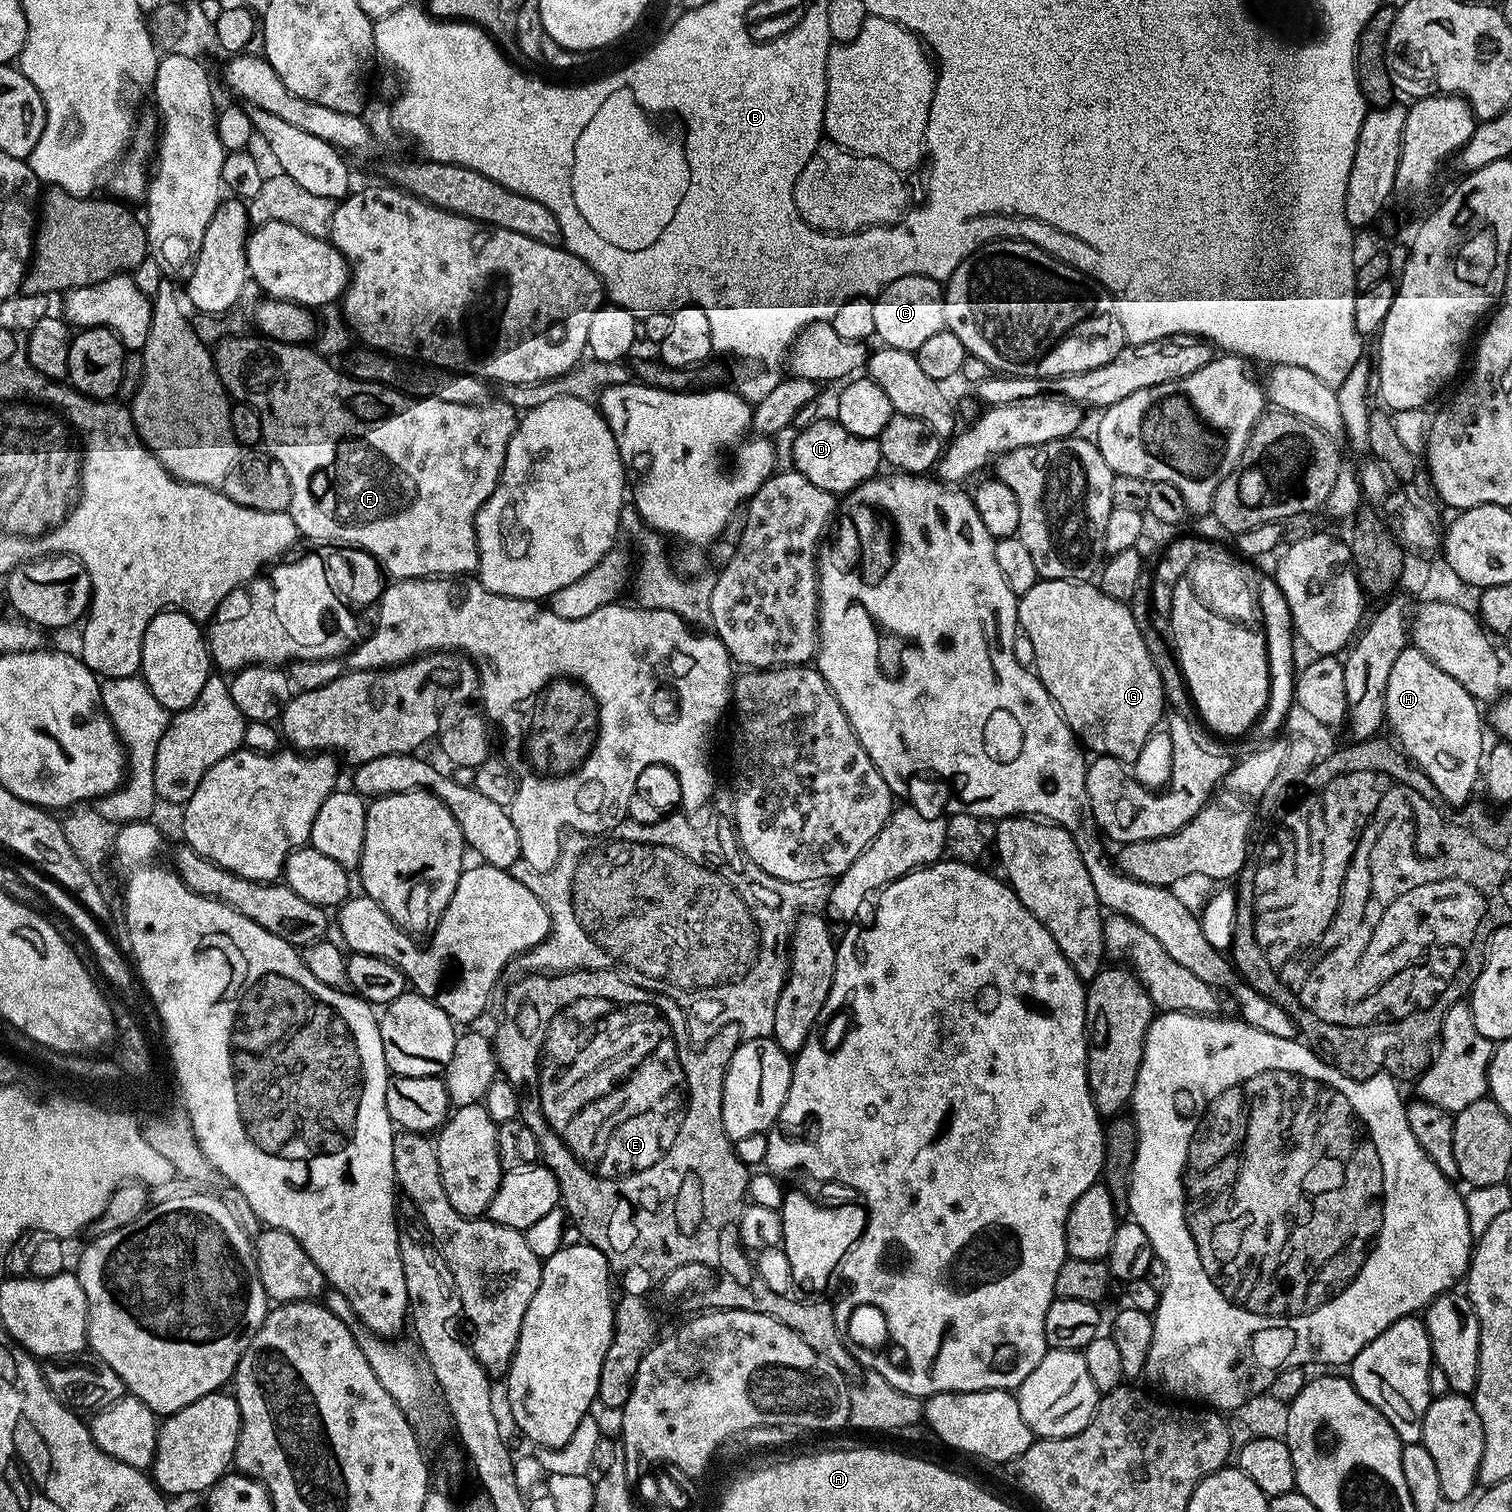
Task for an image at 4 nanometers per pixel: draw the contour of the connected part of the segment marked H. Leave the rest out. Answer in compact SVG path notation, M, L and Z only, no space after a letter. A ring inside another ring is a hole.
M1409 646L1398 654L1394 666L1390 666L1390 682L1386 682L1386 714L1387 727L1392 727L1391 735L1401 752L1434 782L1438 794L1446 803L1463 806L1473 799L1472 791L1478 788L1482 776L1482 761L1486 755L1484 744L1484 724L1480 721L1481 705L1450 674L1438 670L1426 654L1422 654L1414 646Z

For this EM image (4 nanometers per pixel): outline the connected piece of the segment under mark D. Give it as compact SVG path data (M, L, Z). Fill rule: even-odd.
M816 419L812 425L799 429L792 444L792 460L795 471L801 472L814 486L833 494L855 493L866 481L881 471L880 441L850 434L839 420Z

